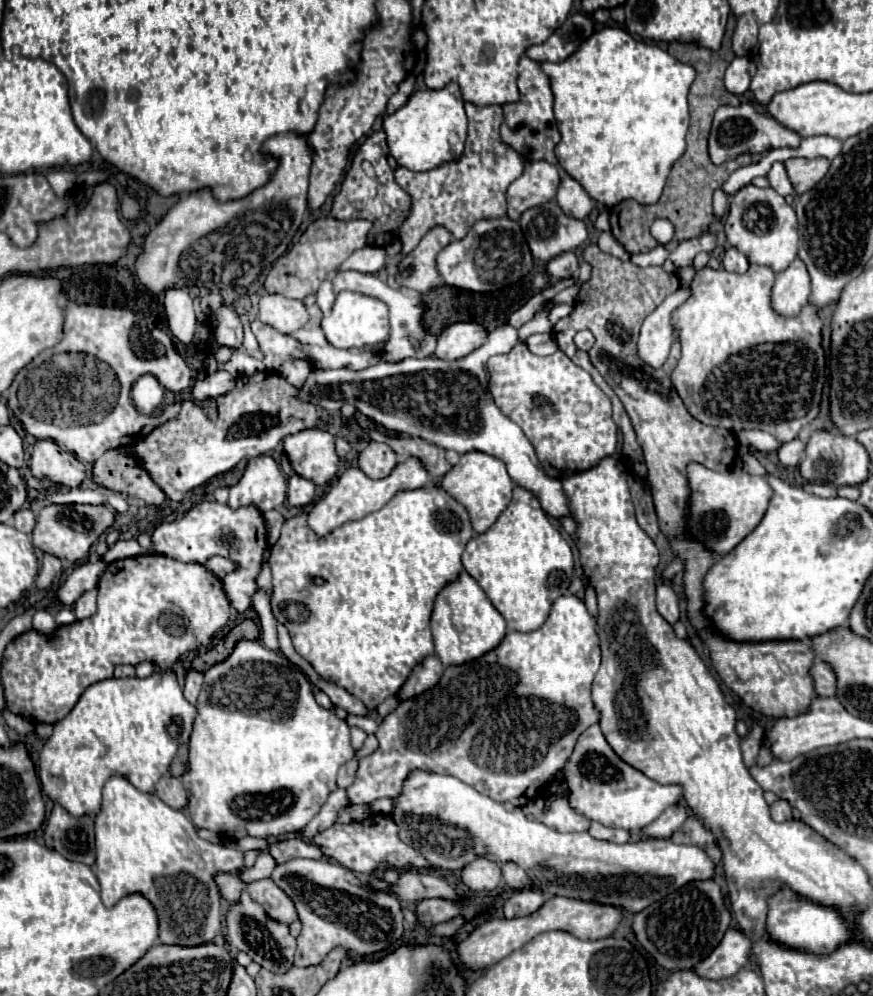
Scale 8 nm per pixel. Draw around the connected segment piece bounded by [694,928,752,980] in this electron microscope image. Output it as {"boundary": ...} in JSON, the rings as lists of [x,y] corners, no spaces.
{"boundary":[[[730,928],[722,942],[714,948],[714,952],[702,960],[694,970],[710,980],[720,980],[734,976],[740,968],[744,968],[752,958],[752,940],[740,932]]]}

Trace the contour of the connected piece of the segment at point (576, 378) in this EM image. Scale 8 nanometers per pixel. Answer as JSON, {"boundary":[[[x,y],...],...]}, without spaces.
{"boundary":[[[518,342],[514,350],[508,354],[496,354],[486,364],[490,374],[490,394],[500,408],[504,416],[508,416],[512,422],[516,422],[530,444],[536,450],[538,460],[542,462],[542,468],[550,478],[564,480],[570,474],[578,474],[584,470],[590,470],[596,466],[602,458],[612,456],[618,446],[618,426],[612,420],[612,406],[608,396],[592,382],[590,374],[576,366],[562,350],[550,354],[550,356],[536,356],[528,350],[524,342]]]}

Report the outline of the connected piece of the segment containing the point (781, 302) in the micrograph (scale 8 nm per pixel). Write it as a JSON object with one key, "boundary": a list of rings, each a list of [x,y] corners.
{"boundary":[[[796,258],[784,272],[776,274],[776,284],[772,288],[772,310],[784,318],[798,316],[808,304],[808,296],[810,276],[804,262]]]}

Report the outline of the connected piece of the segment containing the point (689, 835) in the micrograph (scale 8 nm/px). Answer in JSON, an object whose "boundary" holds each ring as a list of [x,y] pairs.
{"boundary":[[[690,814],[690,818],[682,824],[682,828],[672,834],[672,840],[676,844],[694,844],[694,846],[704,848],[716,864],[722,858],[722,852],[720,852],[720,846],[716,844],[714,834],[710,834],[710,830],[694,814]]]}

